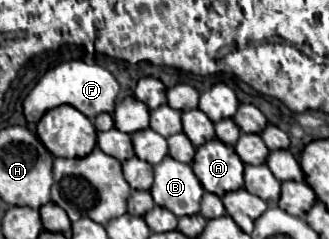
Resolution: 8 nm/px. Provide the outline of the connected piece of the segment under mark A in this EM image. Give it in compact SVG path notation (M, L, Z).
M211 139L201 145L191 167L205 191L219 197L243 187L243 161L237 157L233 147L219 139Z

